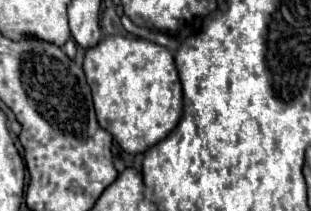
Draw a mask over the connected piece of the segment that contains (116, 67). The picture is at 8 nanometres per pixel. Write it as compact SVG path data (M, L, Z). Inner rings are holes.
M104 36L102 42L90 48L84 56L84 74L90 82L94 108L98 122L104 130L112 134L118 146L128 154L146 152L150 146L164 140L178 124L182 116L182 84L176 72L174 56L168 48L142 38L126 36Z

